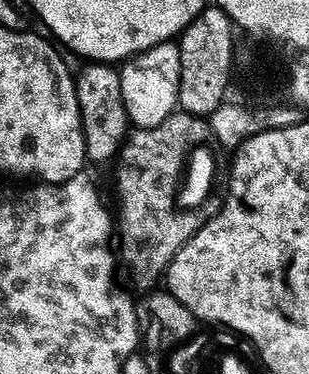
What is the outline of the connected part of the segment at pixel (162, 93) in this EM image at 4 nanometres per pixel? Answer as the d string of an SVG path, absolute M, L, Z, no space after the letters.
M174 41L162 42L140 54L134 54L118 67L121 76L121 100L125 100L127 121L144 130L161 124L179 105L179 47Z

